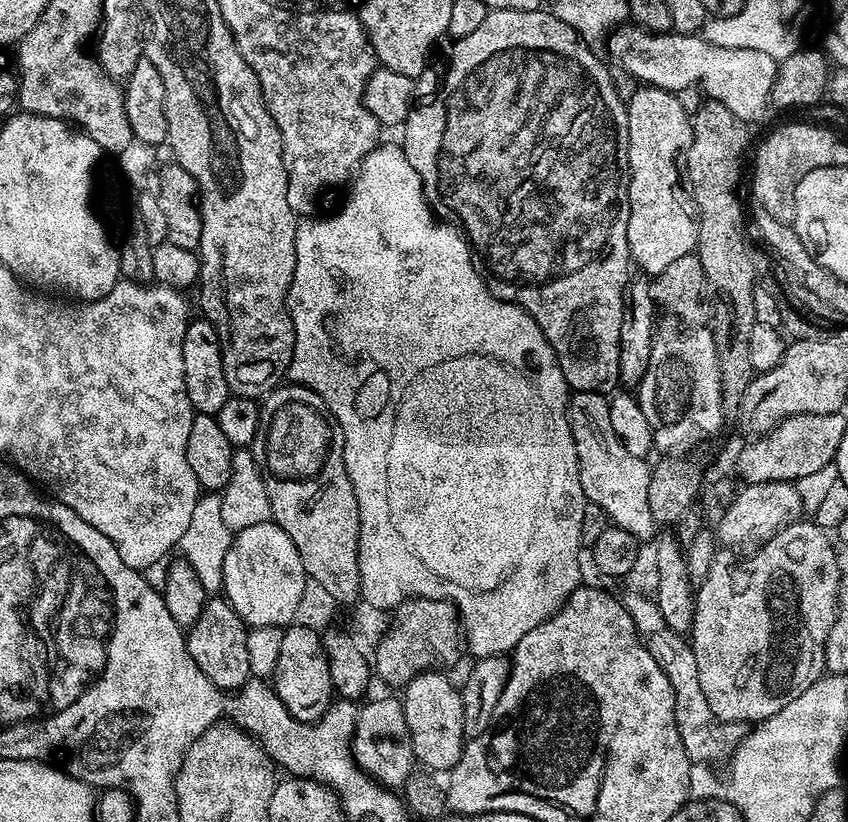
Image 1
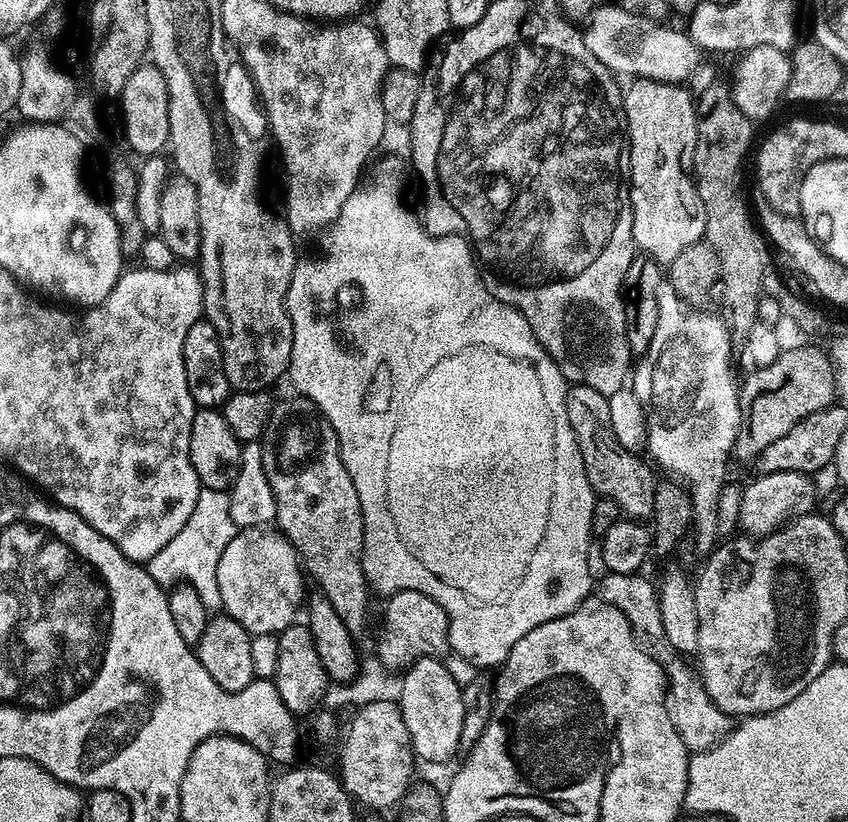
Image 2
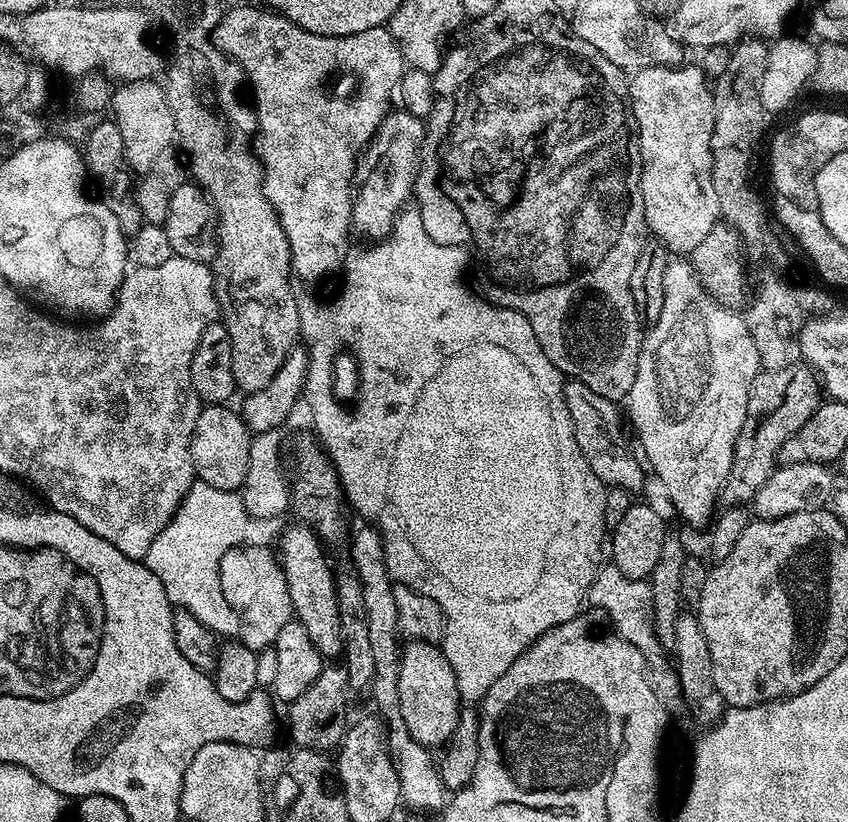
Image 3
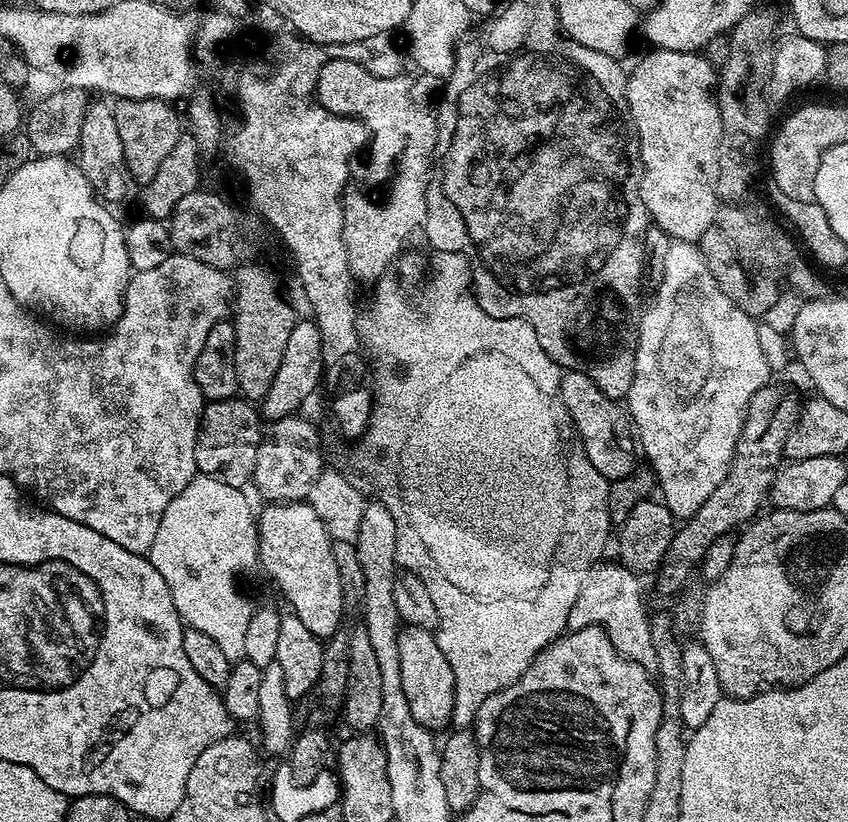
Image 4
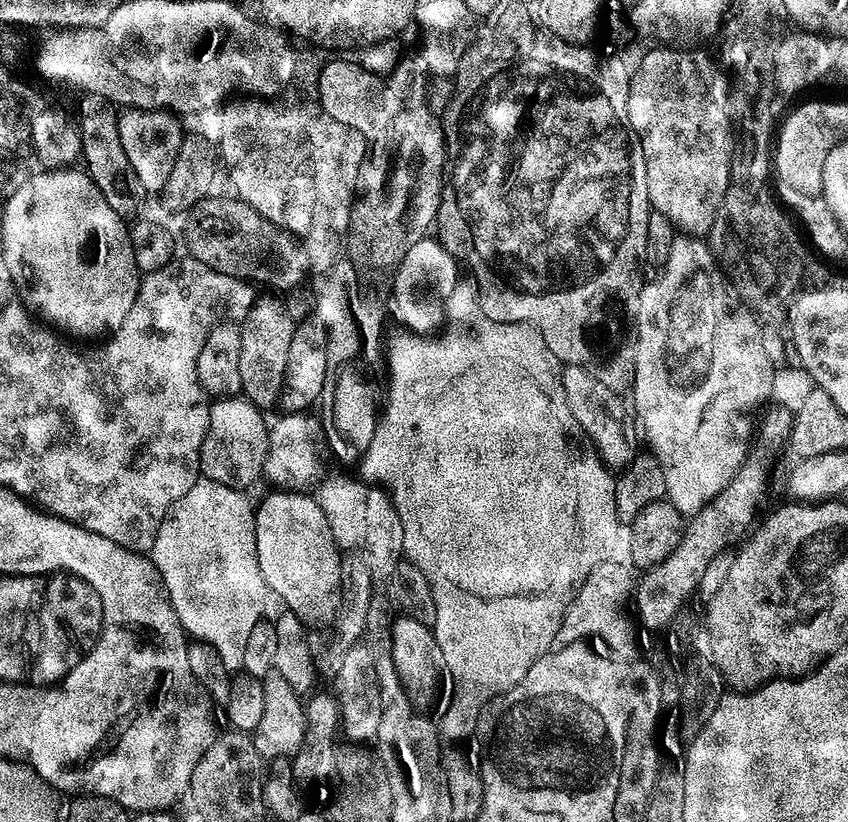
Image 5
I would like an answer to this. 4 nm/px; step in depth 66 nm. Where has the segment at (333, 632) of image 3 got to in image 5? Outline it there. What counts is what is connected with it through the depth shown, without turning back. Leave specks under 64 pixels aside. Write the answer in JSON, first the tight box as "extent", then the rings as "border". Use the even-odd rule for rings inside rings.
{"extent":[255,490,341,626],"border":[[[272,490],[272,493],[265,498],[261,504],[255,505],[256,511],[256,557],[258,558],[258,570],[262,570],[262,578],[266,578],[266,586],[270,586],[274,590],[274,594],[280,599],[281,605],[287,611],[292,612],[305,624],[305,626],[313,626],[312,624],[326,624],[332,626],[339,612],[340,604],[340,559],[341,549],[336,549],[338,538],[331,533],[330,523],[326,520],[326,514],[322,512],[322,507],[315,498],[305,494],[300,490]]]}

